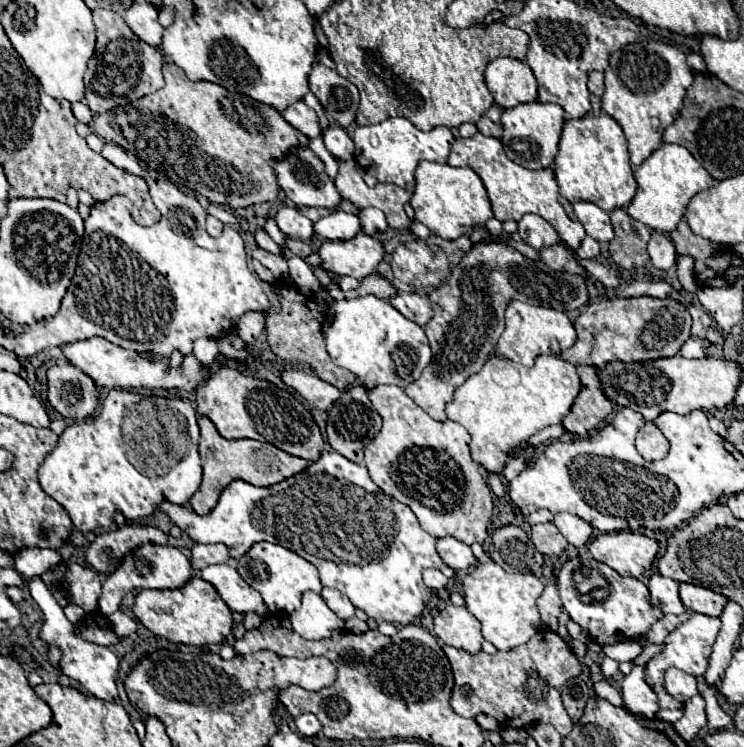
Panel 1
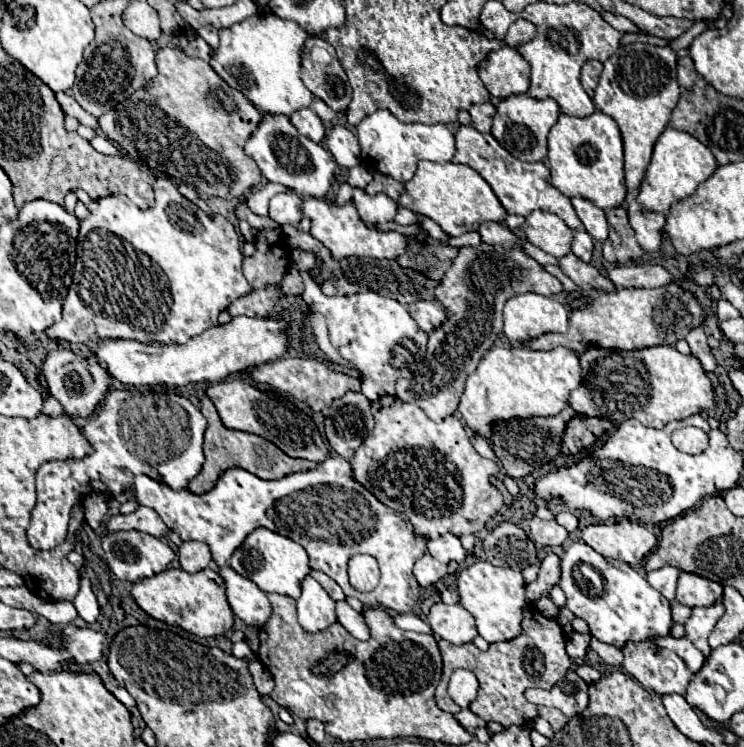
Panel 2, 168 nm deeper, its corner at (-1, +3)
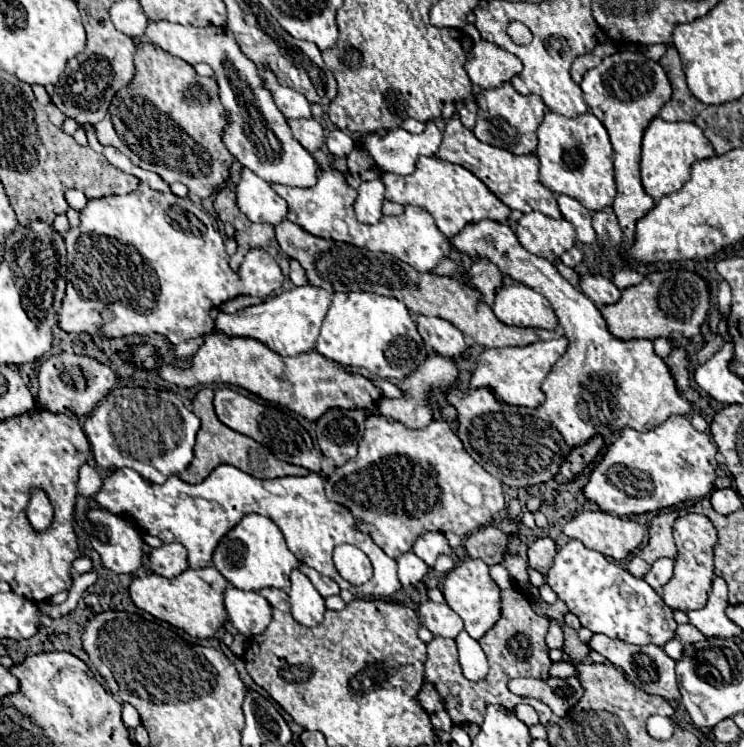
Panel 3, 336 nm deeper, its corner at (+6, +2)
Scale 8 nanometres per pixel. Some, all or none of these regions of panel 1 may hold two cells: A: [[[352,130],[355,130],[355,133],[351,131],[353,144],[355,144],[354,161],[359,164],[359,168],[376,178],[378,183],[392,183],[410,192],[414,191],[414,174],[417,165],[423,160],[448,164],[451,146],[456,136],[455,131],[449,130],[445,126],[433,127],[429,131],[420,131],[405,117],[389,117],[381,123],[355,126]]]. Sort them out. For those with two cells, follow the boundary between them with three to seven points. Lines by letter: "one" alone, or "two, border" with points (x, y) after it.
A: one

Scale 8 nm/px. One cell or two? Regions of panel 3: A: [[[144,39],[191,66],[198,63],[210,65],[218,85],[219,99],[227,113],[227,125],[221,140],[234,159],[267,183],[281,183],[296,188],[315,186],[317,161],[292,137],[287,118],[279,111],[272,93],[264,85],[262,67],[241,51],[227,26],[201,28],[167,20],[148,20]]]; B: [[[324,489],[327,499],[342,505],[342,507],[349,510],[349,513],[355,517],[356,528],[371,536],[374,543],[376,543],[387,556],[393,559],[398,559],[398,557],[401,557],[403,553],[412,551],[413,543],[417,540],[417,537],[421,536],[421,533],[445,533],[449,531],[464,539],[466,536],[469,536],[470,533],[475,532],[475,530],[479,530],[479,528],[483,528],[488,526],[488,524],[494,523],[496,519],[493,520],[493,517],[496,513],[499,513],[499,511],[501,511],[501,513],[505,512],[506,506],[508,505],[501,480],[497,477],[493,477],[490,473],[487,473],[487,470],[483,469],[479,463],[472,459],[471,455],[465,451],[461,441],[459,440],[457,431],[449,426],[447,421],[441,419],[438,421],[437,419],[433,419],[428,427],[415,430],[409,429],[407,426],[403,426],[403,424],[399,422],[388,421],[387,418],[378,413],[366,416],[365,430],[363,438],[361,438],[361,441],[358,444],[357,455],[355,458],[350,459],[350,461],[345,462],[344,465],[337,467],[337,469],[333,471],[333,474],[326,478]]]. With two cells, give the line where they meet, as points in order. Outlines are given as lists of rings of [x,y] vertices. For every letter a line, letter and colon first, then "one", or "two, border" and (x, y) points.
A: one
B: one

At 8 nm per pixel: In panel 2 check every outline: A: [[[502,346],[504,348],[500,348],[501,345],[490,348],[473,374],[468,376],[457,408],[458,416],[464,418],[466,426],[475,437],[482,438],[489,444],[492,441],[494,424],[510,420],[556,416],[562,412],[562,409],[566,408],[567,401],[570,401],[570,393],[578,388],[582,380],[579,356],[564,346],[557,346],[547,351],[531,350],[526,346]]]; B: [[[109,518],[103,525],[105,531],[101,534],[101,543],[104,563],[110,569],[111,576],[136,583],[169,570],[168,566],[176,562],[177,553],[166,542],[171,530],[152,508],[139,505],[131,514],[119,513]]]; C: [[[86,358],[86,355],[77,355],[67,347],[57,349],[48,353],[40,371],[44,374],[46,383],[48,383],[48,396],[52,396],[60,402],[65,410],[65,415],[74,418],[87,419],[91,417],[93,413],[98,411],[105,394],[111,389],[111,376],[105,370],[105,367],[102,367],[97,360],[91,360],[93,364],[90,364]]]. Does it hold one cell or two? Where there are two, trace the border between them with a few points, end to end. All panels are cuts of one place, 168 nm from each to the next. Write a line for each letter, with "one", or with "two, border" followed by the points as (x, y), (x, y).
A: one
B: two, border (105, 531), (137, 529), (157, 535), (165, 540)
C: one

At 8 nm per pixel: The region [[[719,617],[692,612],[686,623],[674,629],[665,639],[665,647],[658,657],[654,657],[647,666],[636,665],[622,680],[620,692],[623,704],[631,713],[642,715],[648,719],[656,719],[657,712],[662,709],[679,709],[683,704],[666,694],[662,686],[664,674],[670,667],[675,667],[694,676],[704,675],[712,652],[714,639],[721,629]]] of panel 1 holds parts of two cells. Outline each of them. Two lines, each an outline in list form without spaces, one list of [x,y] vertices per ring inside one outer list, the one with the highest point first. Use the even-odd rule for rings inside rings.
[[[692,612],[690,619],[686,623],[674,629],[665,639],[665,647],[658,657],[654,657],[646,666],[646,683],[657,692],[659,706],[662,709],[679,709],[683,704],[666,694],[662,686],[664,674],[670,667],[675,667],[694,676],[704,675],[712,652],[714,639],[721,629],[719,617],[702,615]]]
[[[636,665],[622,680],[620,692],[623,704],[631,713],[648,719],[656,719],[660,710],[658,695],[646,683],[646,666]]]

